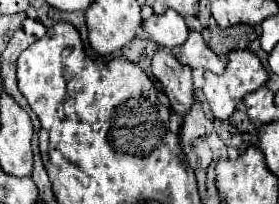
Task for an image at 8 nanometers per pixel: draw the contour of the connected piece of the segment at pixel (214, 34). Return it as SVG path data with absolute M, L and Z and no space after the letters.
M233 25L229 29L219 29L219 27L209 27L209 37L205 39L207 45L219 55L225 57L233 49L241 49L241 45L247 49L251 41L255 41L257 29L253 25Z

